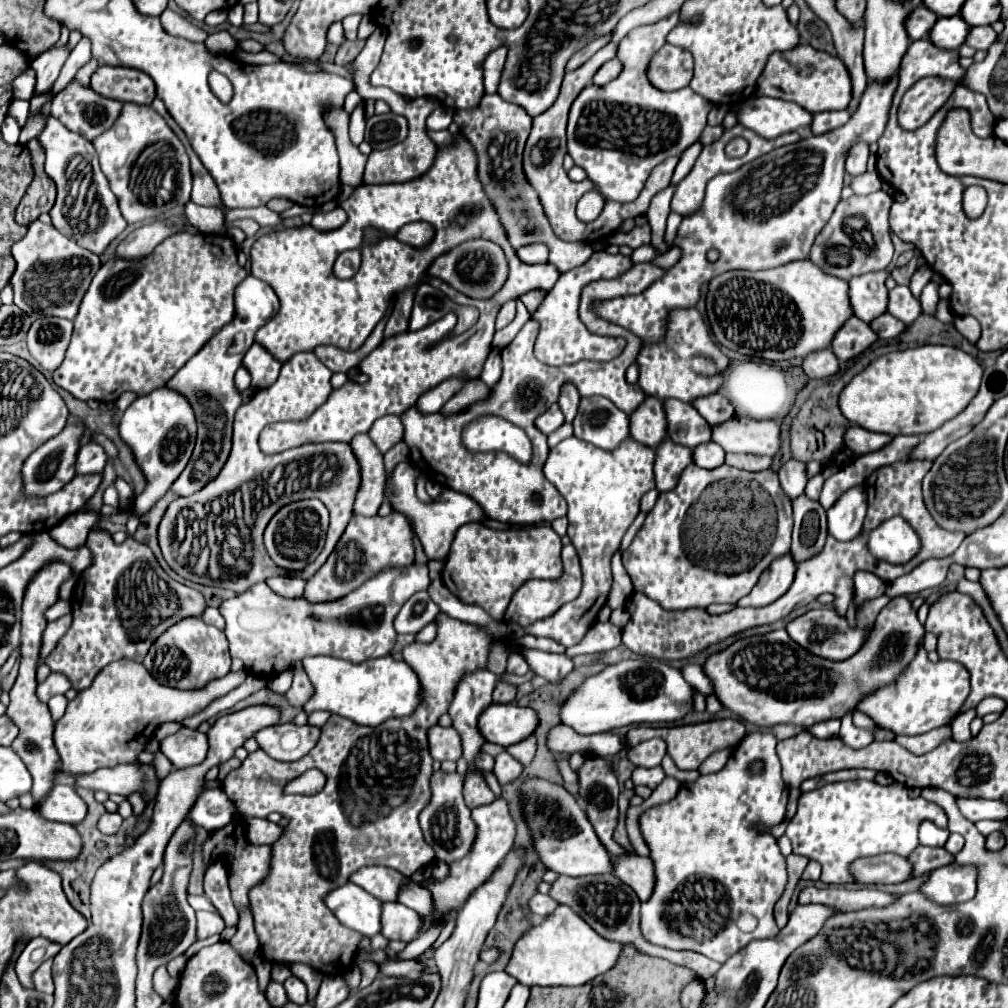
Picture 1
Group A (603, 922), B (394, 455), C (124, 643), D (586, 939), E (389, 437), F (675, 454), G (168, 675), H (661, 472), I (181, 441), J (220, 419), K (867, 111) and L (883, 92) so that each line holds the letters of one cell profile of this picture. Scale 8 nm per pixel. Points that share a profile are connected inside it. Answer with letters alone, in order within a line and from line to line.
A
B
C
D
E
F H
G
I
J
K L

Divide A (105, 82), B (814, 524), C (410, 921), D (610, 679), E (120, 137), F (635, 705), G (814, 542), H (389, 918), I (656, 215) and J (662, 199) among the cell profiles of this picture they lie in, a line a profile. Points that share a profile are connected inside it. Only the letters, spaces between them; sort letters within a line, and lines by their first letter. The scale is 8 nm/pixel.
A
B G
C H
D F
E
I J

